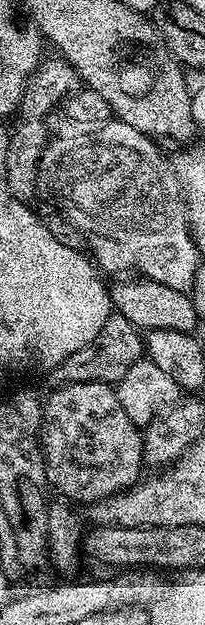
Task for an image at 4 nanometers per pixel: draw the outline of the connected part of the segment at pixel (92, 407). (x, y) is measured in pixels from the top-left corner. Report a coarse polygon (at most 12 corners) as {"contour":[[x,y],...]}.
{"contour":[[62,385],[43,405],[48,484],[102,501],[137,484],[143,433],[116,388]]}

